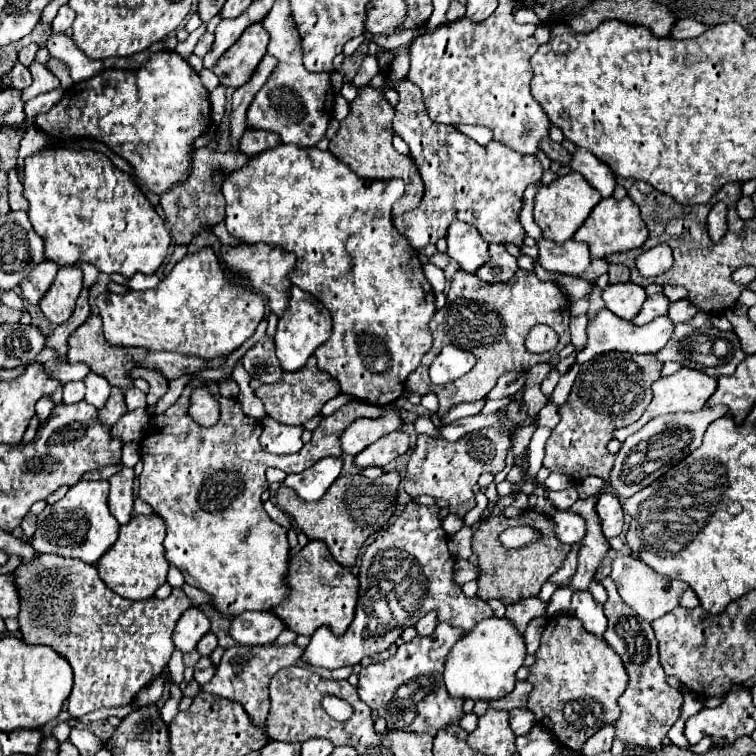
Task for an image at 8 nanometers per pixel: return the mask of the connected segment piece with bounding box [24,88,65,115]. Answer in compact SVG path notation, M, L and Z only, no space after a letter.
M56 88L52 92L46 92L42 96L36 96L34 100L29 100L24 106L25 114L37 115L42 114L42 112L48 112L54 104L60 102L60 98L64 96L65 91L62 88Z

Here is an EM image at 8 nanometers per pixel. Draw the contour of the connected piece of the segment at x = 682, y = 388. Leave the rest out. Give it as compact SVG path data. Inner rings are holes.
M680 368L680 370L678 370L676 374L672 374L672 376L662 376L660 380L656 380L656 382L652 384L654 398L652 398L650 406L646 408L646 414L644 414L638 422L634 422L632 426L626 426L626 428L616 430L614 438L620 440L620 442L624 442L630 434L638 432L646 422L650 422L652 418L662 416L662 414L670 414L670 412L698 412L698 410L706 404L706 400L712 396L714 390L716 390L716 378L706 376L704 372L698 372L698 370L692 370L692 368Z

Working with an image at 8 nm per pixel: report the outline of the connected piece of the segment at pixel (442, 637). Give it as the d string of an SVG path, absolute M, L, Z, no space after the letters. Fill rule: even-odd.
M438 624L434 634L416 636L414 640L398 646L398 652L390 660L362 668L358 694L372 710L378 712L380 718L388 722L388 730L406 730L436 736L440 728L460 722L460 718L464 716L464 700L450 698L442 680L446 654L460 636L462 630L450 624Z

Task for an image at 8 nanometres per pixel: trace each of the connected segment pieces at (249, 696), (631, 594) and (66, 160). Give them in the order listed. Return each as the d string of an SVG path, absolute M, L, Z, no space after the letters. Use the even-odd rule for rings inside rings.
M288 644L288 646L232 646L224 652L222 662L216 668L216 676L202 686L204 692L240 702L244 706L244 710L248 712L252 724L256 728L262 728L266 724L268 718L268 710L270 710L270 694L268 694L268 684L272 680L272 676L288 666L304 666L304 662L300 660L302 656L302 648L296 644Z
M630 554L614 558L610 576L616 582L616 588L618 588L618 594L622 596L622 600L648 622L668 614L670 610L674 610L680 604L682 594L690 588L686 582L680 582L674 578L664 578L664 574L656 574L656 570L652 570L642 560L634 558Z
M66 146L40 150L24 160L24 198L30 202L30 222L36 234L44 240L46 260L58 266L72 266L76 262L90 262L106 274L122 274L132 278L136 272L152 274L166 258L170 244L164 220L156 214L154 206L136 186L134 178L118 170L108 156L92 148L74 150Z

